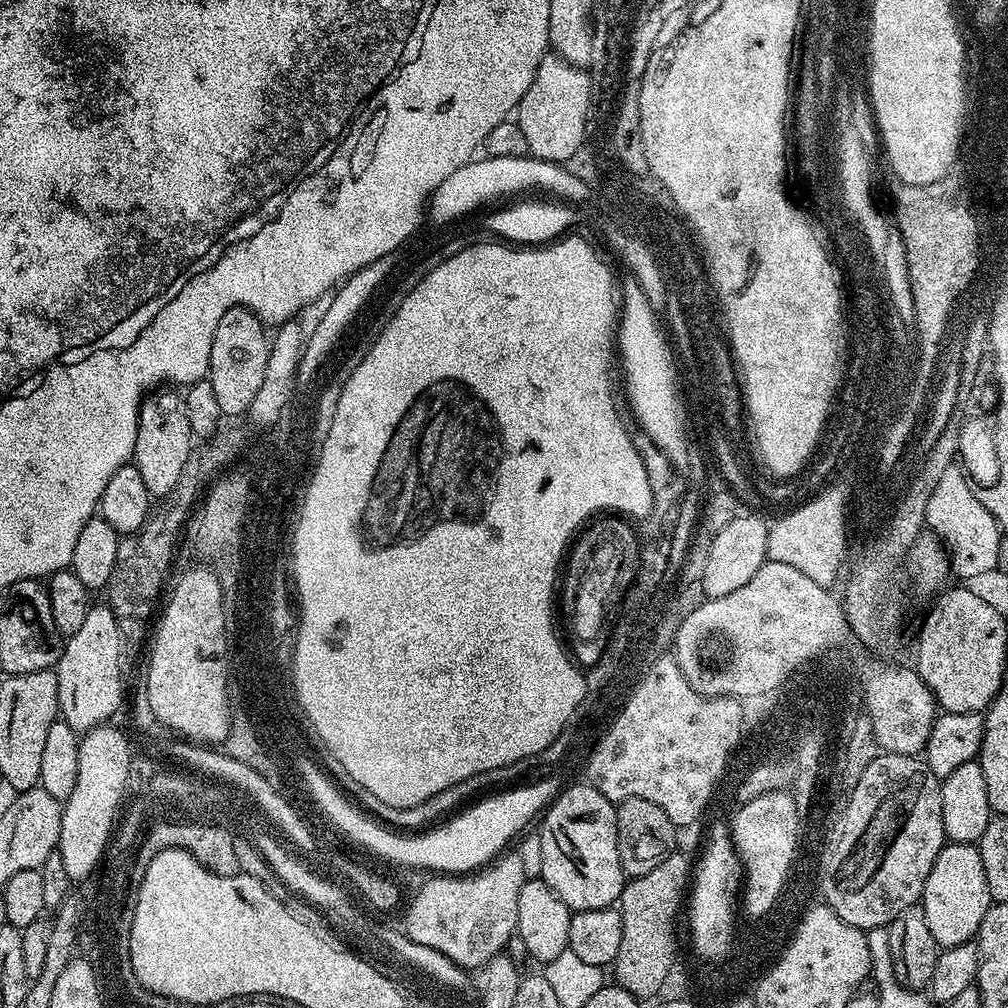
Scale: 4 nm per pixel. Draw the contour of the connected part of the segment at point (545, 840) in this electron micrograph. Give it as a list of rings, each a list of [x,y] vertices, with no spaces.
[[[583,783],[572,784],[565,792],[563,789],[548,805],[538,827],[542,838],[539,879],[573,912],[613,907],[626,883],[618,854],[616,804],[607,800],[591,783]]]

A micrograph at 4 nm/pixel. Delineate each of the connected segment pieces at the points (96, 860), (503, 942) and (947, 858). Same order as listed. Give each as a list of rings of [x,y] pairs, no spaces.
[[[112,727],[91,728],[83,733],[78,750],[78,782],[74,782],[74,794],[70,794],[70,798],[62,804],[64,813],[58,850],[62,854],[62,862],[66,862],[66,874],[70,874],[73,882],[80,882],[92,871],[91,876],[97,871],[103,861],[109,836],[113,834],[113,808],[116,808],[117,796],[124,783],[126,748],[130,740],[125,733],[123,736],[118,729]]]
[[[504,854],[493,859],[487,866],[471,874],[436,874],[429,884],[416,892],[408,913],[404,916],[402,931],[414,942],[445,955],[450,962],[465,970],[483,969],[495,956],[507,949],[508,940],[516,932],[518,922],[518,894],[526,879],[522,861],[516,854]]]
[[[945,843],[934,866],[930,866],[930,878],[926,878],[922,897],[922,907],[926,914],[926,923],[930,925],[930,934],[934,934],[941,949],[969,943],[982,926],[982,918],[986,918],[993,903],[990,898],[990,886],[986,886],[986,870],[982,870],[982,854],[979,847],[976,844]]]

